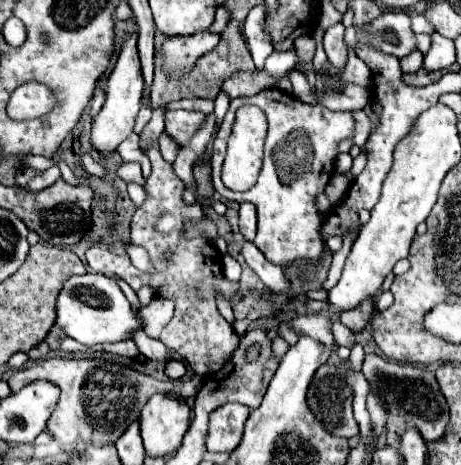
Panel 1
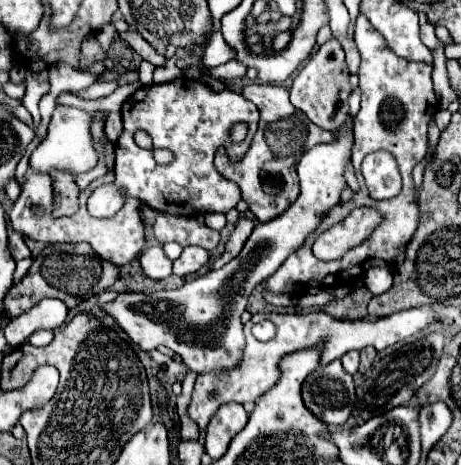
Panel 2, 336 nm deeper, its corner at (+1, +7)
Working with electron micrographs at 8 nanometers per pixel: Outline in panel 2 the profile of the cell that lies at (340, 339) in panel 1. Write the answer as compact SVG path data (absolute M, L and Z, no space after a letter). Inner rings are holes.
M349 351L349 353L345 353L345 355L341 357L341 361L343 361L345 371L351 373L351 375L355 375L355 373L357 373L357 367L359 367L359 351Z

